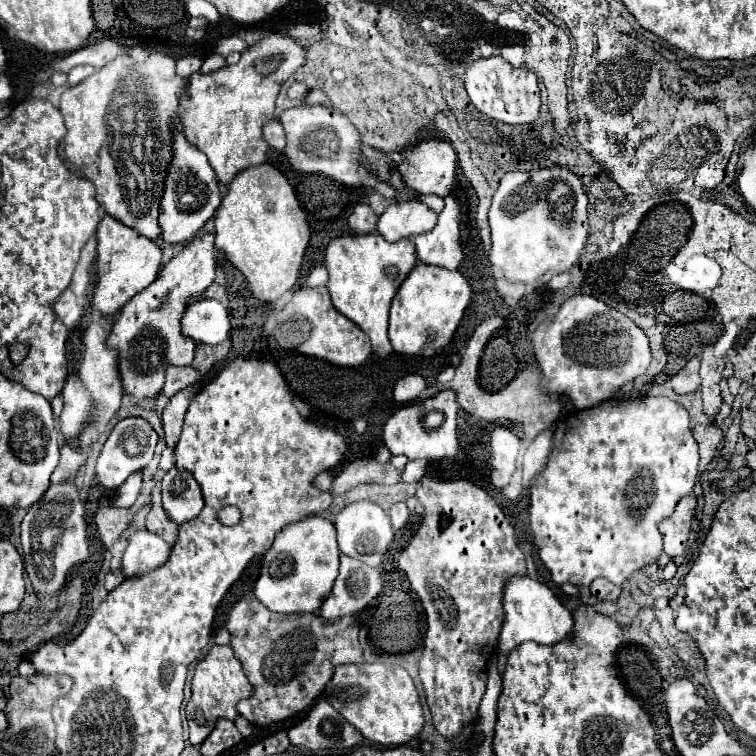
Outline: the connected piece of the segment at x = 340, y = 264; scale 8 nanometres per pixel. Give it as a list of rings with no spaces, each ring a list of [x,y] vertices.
[[[380,234],[340,236],[328,244],[324,264],[328,268],[328,290],[336,310],[356,322],[370,336],[376,354],[388,356],[392,352],[388,340],[390,300],[408,272],[416,266],[416,248],[412,240],[388,242]]]

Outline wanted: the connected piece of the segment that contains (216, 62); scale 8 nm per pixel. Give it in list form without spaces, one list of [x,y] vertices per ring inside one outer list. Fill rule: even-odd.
[[[212,54],[212,56],[208,56],[208,58],[204,60],[200,72],[204,72],[204,74],[208,74],[208,72],[216,72],[216,70],[220,70],[222,66],[226,66],[226,58],[220,56],[220,54]]]

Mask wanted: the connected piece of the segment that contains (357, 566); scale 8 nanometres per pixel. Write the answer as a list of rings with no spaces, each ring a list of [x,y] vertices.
[[[340,556],[340,574],[320,608],[324,620],[336,620],[362,610],[382,588],[380,572],[356,558]]]

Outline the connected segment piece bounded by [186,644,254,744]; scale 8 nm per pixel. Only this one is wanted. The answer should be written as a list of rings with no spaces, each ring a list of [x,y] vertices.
[[[214,644],[210,648],[210,652],[194,668],[192,696],[190,696],[190,702],[186,704],[186,716],[188,716],[188,724],[190,724],[190,742],[202,744],[206,740],[206,736],[214,730],[214,724],[218,718],[234,720],[238,716],[238,710],[236,710],[238,700],[252,696],[252,692],[254,692],[254,688],[248,682],[248,678],[244,676],[242,666],[236,660],[232,648]]]

